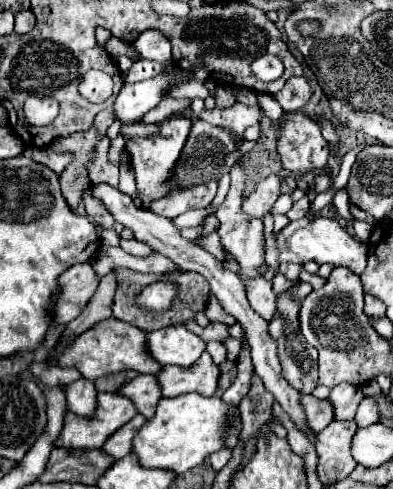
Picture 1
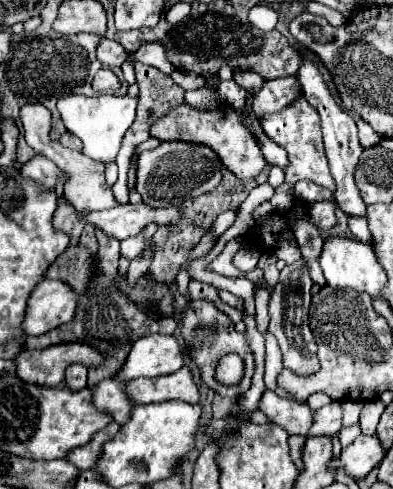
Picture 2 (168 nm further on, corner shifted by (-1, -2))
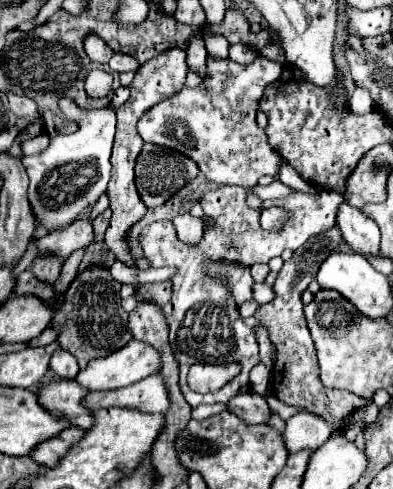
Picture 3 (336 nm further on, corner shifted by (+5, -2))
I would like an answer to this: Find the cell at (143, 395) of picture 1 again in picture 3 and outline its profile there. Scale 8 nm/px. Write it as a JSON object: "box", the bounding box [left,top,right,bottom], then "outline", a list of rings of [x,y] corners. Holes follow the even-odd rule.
{"box":[37,380,95,428],"outline":[[[55,380],[37,394],[41,394],[41,404],[45,404],[45,408],[67,414],[69,420],[73,420],[73,424],[79,428],[89,428],[95,422],[95,412],[83,408],[83,400],[89,390],[79,388],[79,384],[73,380]]]}

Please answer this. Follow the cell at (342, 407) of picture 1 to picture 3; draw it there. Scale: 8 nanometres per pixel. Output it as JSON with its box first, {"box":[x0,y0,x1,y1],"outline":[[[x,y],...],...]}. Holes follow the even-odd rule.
{"box":[285,412,331,452],"outline":[[[299,412],[291,416],[285,428],[285,446],[289,452],[299,452],[303,448],[319,448],[331,436],[331,426],[313,412]]]}

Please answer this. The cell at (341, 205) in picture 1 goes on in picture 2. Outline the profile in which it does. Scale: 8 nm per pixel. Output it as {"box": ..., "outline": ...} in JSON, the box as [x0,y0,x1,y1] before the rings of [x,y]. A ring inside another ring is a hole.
{"box":[349,218,373,246],"outline":[[[349,218],[349,230],[359,242],[369,244],[369,246],[373,244],[373,238],[371,238],[371,232],[367,228],[367,220],[365,218]]]}

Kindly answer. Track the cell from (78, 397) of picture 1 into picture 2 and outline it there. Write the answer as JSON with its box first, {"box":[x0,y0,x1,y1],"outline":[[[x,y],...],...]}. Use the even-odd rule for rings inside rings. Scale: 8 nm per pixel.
{"box":[65,364,87,390],"outline":[[[71,364],[65,372],[65,384],[71,390],[81,390],[87,386],[87,368],[83,364]]]}

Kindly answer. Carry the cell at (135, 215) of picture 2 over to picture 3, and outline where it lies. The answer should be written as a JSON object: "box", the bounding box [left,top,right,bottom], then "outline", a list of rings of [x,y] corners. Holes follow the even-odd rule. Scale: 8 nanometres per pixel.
{"box":[37,216,95,258],"outline":[[[79,216],[73,224],[59,232],[51,232],[37,240],[39,254],[55,254],[61,258],[69,258],[71,252],[79,248],[87,248],[95,240],[93,222],[89,216]]]}

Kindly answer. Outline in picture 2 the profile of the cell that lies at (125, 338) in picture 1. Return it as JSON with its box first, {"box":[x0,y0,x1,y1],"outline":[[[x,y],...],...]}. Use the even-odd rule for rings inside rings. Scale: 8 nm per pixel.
{"box":[15,344,103,386],"outline":[[[55,344],[43,350],[23,350],[15,360],[17,376],[39,386],[59,386],[65,378],[65,368],[73,362],[85,364],[87,368],[103,362],[103,356],[89,344]]]}

